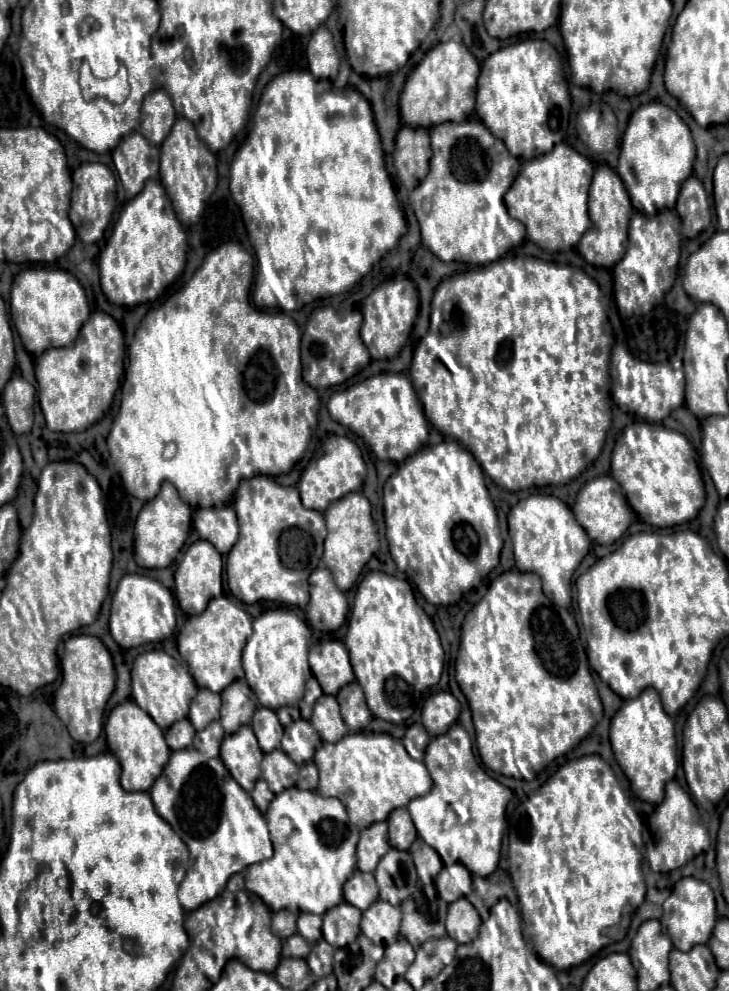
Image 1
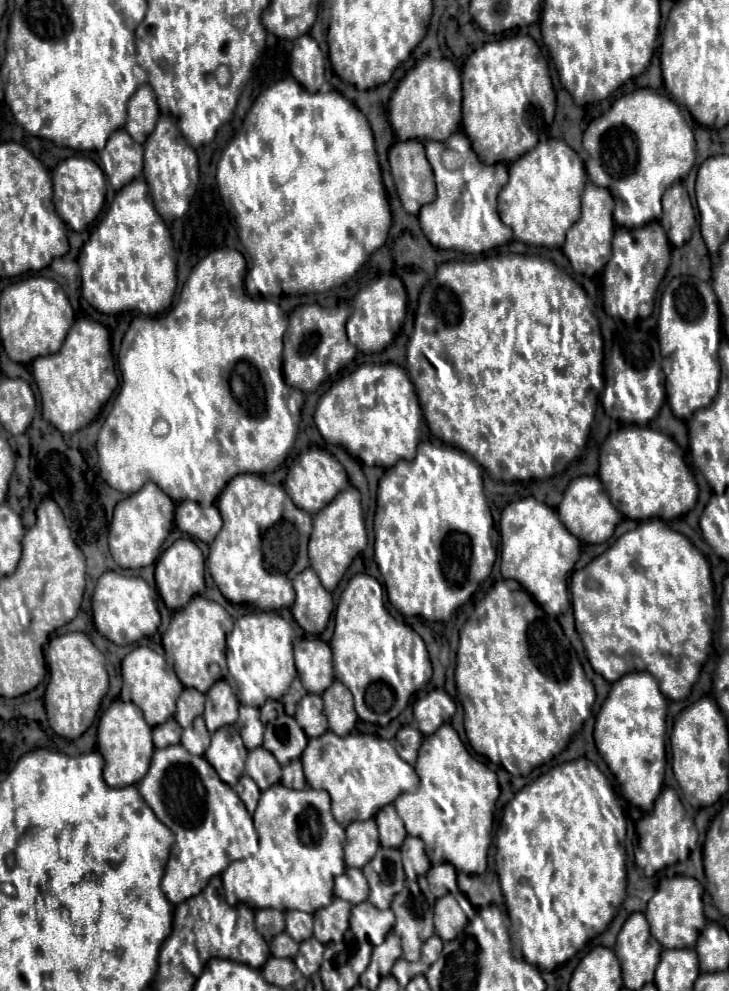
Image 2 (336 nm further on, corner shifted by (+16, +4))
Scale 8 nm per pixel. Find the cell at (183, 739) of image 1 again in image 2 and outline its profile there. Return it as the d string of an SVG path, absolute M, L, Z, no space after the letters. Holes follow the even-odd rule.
M168 719L164 725L154 727L154 747L162 749L168 745L178 745L182 735L182 727L176 725L174 719Z

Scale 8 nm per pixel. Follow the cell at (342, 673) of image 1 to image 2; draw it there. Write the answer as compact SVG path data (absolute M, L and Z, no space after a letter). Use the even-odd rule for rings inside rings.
M300 639L294 645L296 669L308 693L324 693L334 681L332 651L322 639Z

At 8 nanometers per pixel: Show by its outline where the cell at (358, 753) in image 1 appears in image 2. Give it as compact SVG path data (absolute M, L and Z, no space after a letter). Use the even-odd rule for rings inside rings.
M326 731L316 739L308 739L308 747L302 753L302 765L308 785L330 793L334 819L342 827L352 821L372 819L384 805L394 803L400 793L412 793L418 787L414 767L398 755L390 741L376 735L350 733L338 737L336 733Z

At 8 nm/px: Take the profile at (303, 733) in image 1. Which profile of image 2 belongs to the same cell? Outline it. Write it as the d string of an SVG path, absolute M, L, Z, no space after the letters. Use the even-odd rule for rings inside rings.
M280 715L266 725L264 747L276 757L276 761L280 761L282 767L298 759L306 743L308 743L306 733L290 715Z

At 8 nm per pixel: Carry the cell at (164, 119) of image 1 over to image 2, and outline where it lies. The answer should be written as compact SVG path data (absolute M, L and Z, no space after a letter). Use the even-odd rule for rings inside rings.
M148 83L140 85L136 93L128 101L128 119L126 119L126 131L136 143L144 143L146 137L152 133L158 121L158 103L152 87Z

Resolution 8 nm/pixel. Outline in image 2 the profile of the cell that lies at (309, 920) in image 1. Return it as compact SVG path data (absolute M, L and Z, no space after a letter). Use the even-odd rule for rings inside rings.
M286 911L286 933L302 943L312 937L312 915L304 911Z

